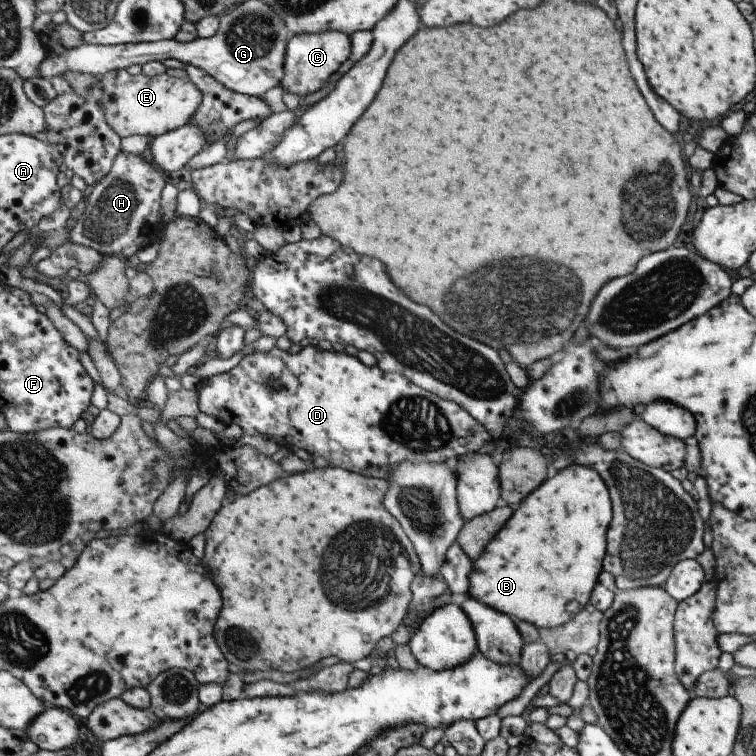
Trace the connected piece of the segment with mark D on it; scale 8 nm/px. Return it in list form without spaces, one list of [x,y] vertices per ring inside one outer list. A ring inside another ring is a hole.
[[[304,345],[304,348],[297,354],[283,352],[281,348],[274,348],[268,352],[245,352],[242,361],[227,373],[219,374],[208,378],[205,385],[199,387],[199,407],[200,410],[211,416],[215,416],[223,424],[238,425],[244,433],[249,435],[267,437],[276,442],[280,447],[295,451],[302,449],[307,451],[313,457],[313,466],[315,469],[325,469],[328,467],[340,467],[357,474],[363,474],[365,477],[383,476],[384,479],[391,478],[391,468],[409,460],[409,462],[448,462],[457,460],[463,455],[482,452],[488,445],[491,445],[493,436],[489,433],[487,427],[480,424],[465,408],[461,408],[457,402],[444,400],[437,394],[427,391],[422,387],[416,386],[403,374],[387,373],[380,367],[365,366],[357,356],[345,354],[339,347],[330,350],[321,350],[316,346]]]

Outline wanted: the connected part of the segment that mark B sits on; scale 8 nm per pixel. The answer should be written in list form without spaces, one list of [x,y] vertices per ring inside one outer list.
[[[571,464],[565,470],[552,473],[545,484],[535,490],[515,508],[508,525],[497,534],[471,572],[471,590],[479,602],[495,610],[529,622],[538,628],[563,627],[576,618],[588,605],[597,574],[603,571],[605,530],[611,520],[611,500],[601,478],[581,464]]]

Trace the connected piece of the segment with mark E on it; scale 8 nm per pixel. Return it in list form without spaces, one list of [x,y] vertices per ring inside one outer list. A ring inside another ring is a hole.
[[[122,69],[109,72],[105,76],[93,76],[71,70],[67,72],[65,80],[81,96],[89,94],[95,82],[103,82],[105,86],[103,106],[107,122],[123,140],[134,135],[149,136],[155,140],[167,132],[182,128],[192,121],[203,100],[203,92],[200,92],[189,78],[175,78],[165,73],[155,77],[145,76],[143,73],[133,76]]]

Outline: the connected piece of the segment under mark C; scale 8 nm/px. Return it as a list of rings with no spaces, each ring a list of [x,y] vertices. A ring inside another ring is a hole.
[[[325,30],[325,32],[315,32],[310,34],[297,34],[290,38],[288,43],[288,57],[285,58],[285,76],[281,84],[285,92],[296,94],[299,98],[309,96],[317,90],[327,85],[327,80],[347,62],[350,60],[353,44],[351,36],[339,30]]]

